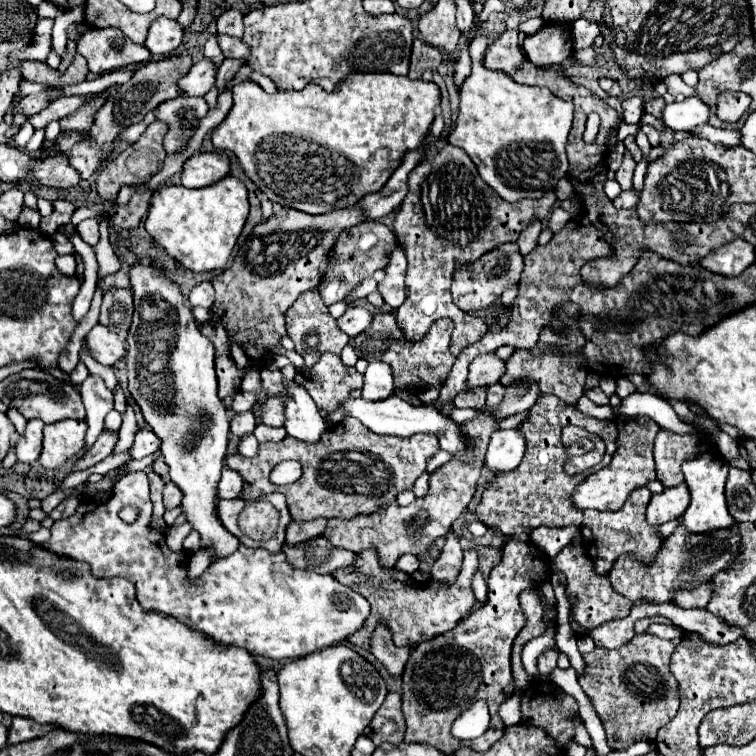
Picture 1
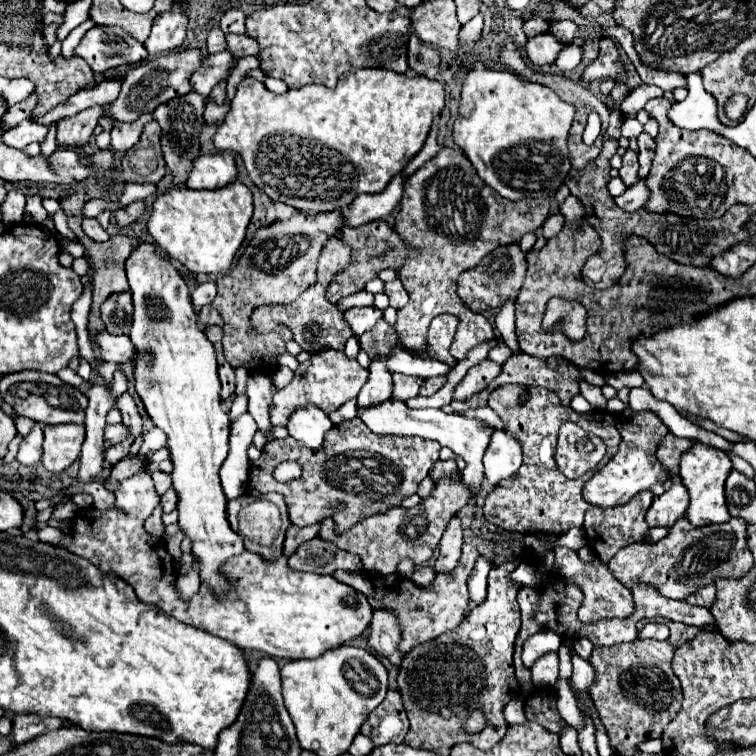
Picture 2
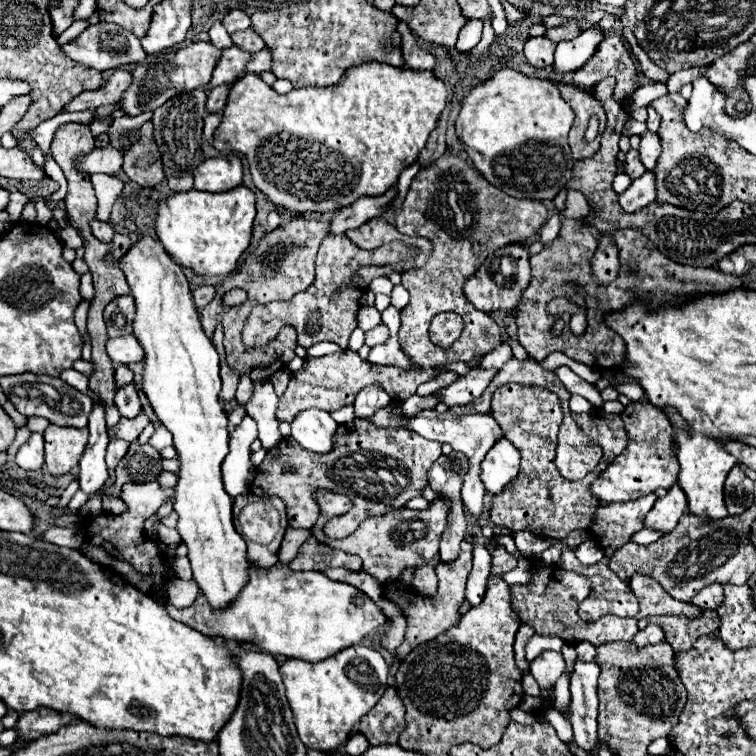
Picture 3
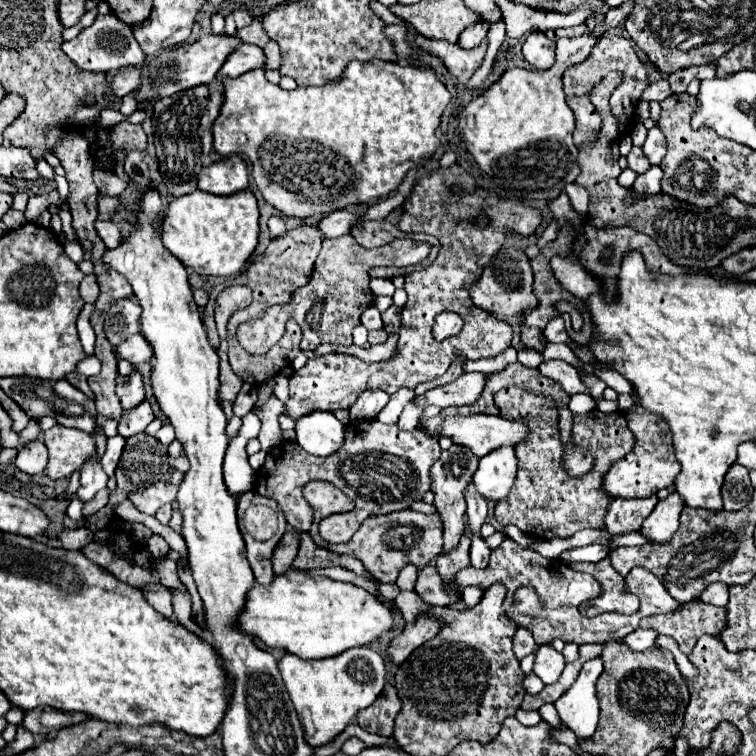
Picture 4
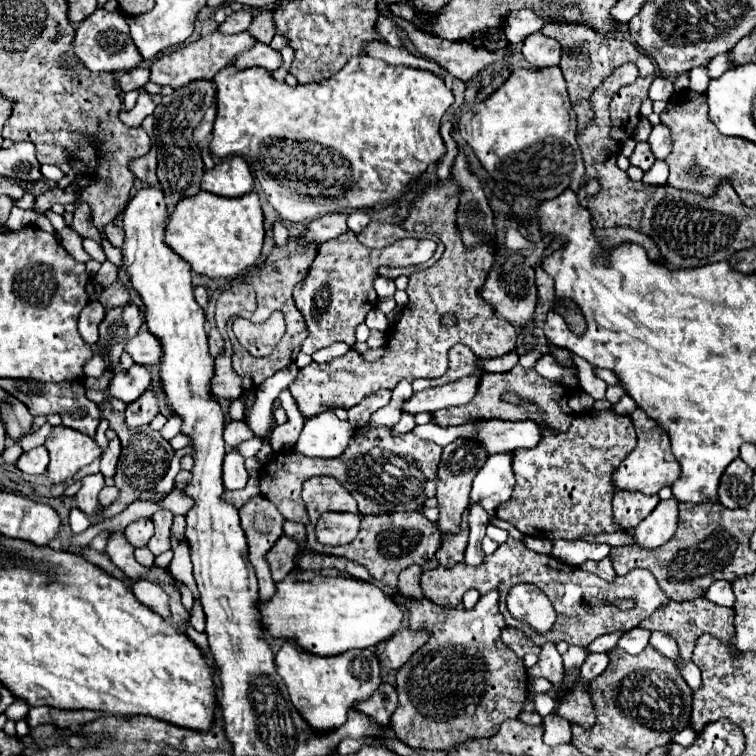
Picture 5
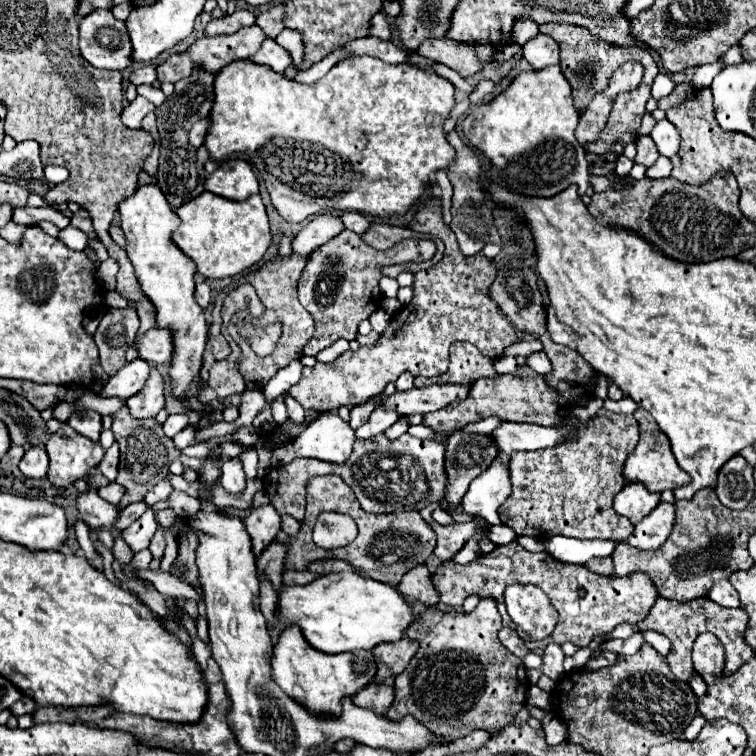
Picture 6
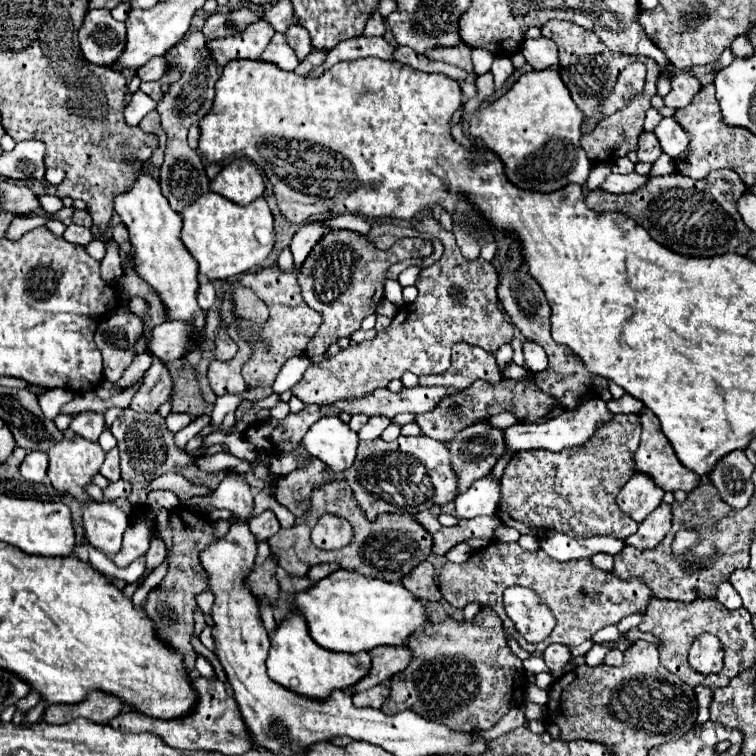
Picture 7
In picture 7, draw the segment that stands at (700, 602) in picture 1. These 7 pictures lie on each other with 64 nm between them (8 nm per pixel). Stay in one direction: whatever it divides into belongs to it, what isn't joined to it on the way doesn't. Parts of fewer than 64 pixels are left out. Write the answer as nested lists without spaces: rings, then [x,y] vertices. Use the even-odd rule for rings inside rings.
[[[724,582],[720,584],[720,592],[716,594],[716,600],[720,600],[720,604],[724,604],[728,610],[736,610],[742,606],[742,600],[740,600],[740,594],[732,588],[730,582]]]

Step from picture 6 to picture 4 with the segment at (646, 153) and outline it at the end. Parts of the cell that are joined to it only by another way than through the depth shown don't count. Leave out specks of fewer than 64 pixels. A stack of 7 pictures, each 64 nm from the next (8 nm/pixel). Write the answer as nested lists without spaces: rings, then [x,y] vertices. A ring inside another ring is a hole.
[[[634,146],[626,160],[628,160],[628,168],[636,170],[638,174],[644,174],[644,172],[650,168],[650,162],[648,162],[648,158],[644,156],[644,152],[642,152],[640,146]]]

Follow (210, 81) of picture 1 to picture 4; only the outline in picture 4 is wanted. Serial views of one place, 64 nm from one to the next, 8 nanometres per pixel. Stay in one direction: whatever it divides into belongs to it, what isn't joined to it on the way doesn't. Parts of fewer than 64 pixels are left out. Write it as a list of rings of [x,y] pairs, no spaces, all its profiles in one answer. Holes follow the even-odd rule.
[[[242,44],[224,62],[224,68],[218,72],[218,80],[220,80],[220,76],[240,76],[240,74],[244,74],[248,70],[264,68],[264,66],[266,66],[264,50],[254,46],[254,44]]]

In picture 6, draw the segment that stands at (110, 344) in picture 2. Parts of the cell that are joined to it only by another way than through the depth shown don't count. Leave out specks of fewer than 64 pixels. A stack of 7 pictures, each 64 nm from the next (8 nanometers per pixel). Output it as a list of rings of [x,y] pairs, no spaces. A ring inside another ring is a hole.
[[[152,328],[144,334],[144,338],[138,340],[140,358],[154,364],[164,364],[172,360],[174,354],[174,336],[168,328]]]

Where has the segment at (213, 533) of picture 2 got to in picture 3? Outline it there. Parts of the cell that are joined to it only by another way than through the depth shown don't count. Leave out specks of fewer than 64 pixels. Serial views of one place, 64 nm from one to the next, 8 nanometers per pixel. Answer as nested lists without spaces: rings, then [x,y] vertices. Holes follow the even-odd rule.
[[[142,236],[136,244],[132,244],[122,258],[114,258],[112,254],[106,256],[106,264],[118,266],[128,280],[132,296],[136,300],[136,320],[134,320],[134,334],[138,336],[146,358],[144,358],[144,382],[142,388],[162,420],[162,424],[172,432],[174,446],[182,468],[178,472],[176,496],[174,496],[174,510],[178,512],[178,532],[188,546],[188,558],[192,564],[194,580],[200,586],[200,592],[206,596],[208,604],[214,610],[228,608],[242,588],[248,584],[248,560],[246,560],[246,542],[234,528],[232,518],[232,498],[224,490],[220,464],[228,454],[228,416],[218,402],[220,392],[220,376],[218,376],[218,352],[214,344],[202,330],[196,306],[192,302],[192,294],[188,288],[188,280],[182,268],[168,256],[160,240]]]

